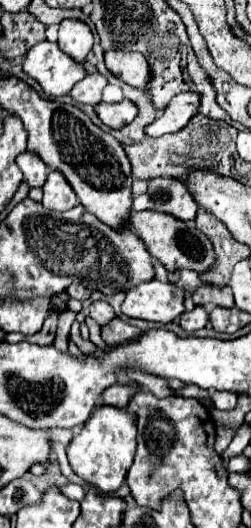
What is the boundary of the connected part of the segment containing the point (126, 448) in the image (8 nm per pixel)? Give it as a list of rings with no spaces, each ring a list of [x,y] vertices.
[[[99,405],[89,417],[89,421],[83,425],[81,433],[75,435],[67,445],[69,463],[81,479],[99,487],[103,493],[117,491],[135,455],[135,435],[137,435],[137,417],[133,413],[113,405]]]

